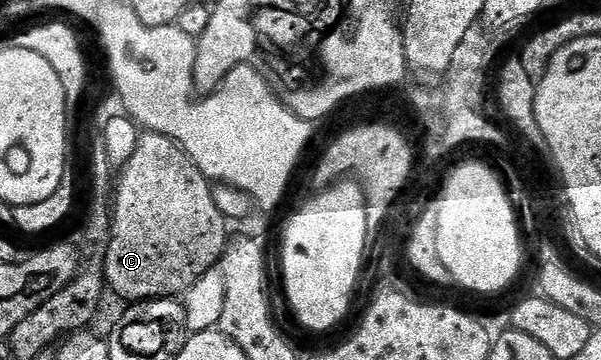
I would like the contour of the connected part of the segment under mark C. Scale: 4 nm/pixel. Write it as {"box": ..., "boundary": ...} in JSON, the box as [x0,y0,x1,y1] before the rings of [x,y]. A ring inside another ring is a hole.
{"box":[104,133,228,301],"boundary":[[[146,133],[135,142],[134,152],[130,154],[128,160],[121,168],[122,180],[120,178],[116,183],[116,194],[112,199],[113,223],[110,225],[109,242],[105,244],[106,263],[104,262],[104,278],[107,288],[111,292],[115,291],[120,298],[125,301],[141,301],[143,299],[168,299],[171,297],[181,296],[193,283],[201,277],[206,271],[211,270],[221,260],[223,253],[226,252],[226,244],[228,242],[228,234],[226,235],[226,226],[228,220],[222,215],[220,209],[216,205],[216,197],[214,196],[214,187],[211,180],[206,178],[204,173],[195,165],[192,159],[186,154],[185,150],[173,139],[167,135],[156,135]]]}

